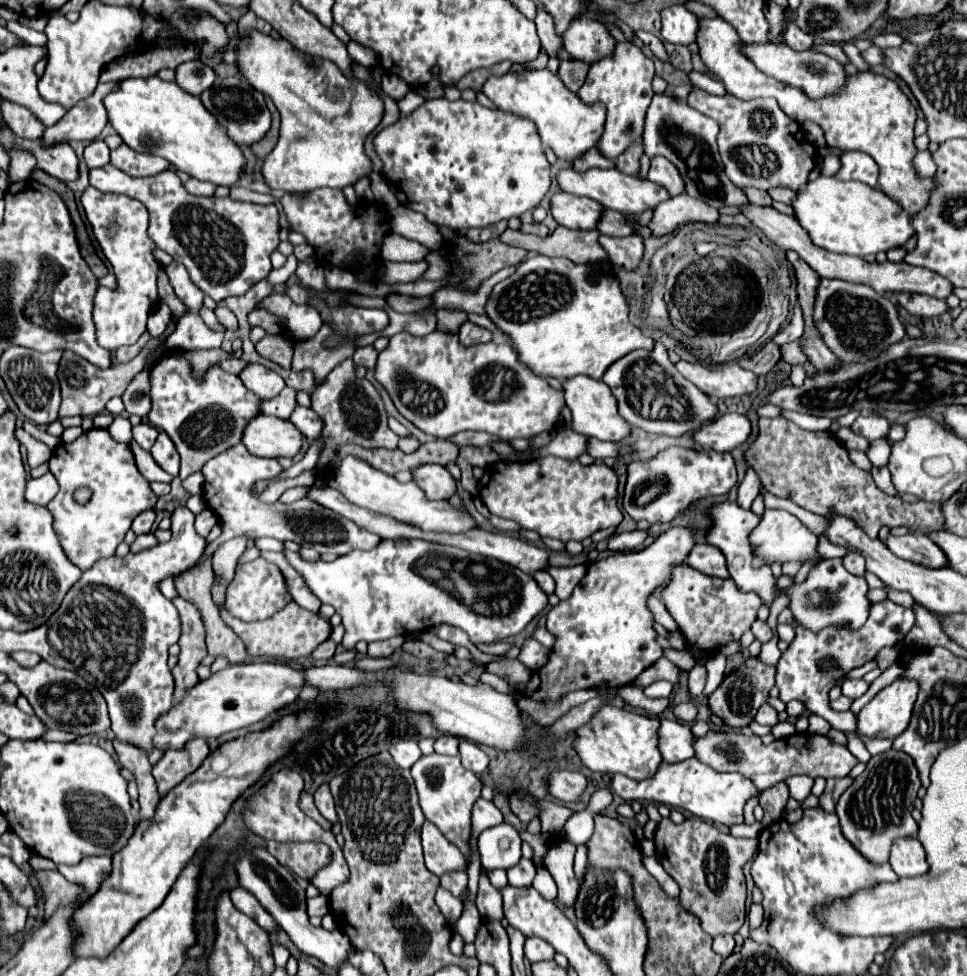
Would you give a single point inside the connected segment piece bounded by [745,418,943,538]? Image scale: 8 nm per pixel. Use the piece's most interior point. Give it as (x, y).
(813, 469)

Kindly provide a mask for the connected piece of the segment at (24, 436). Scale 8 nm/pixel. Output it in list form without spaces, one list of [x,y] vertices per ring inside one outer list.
[[[21,426],[15,428],[15,436],[27,448],[27,462],[29,462],[31,468],[35,468],[35,466],[43,464],[45,460],[49,460],[49,448],[43,442],[31,438],[31,434],[27,434]]]

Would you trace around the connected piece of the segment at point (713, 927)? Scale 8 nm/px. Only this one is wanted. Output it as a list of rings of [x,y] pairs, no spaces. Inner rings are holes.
[[[665,818],[655,832],[655,848],[663,868],[681,888],[679,900],[683,908],[701,920],[701,928],[709,936],[737,934],[745,922],[747,886],[743,866],[753,858],[757,840],[735,838],[705,824],[701,818],[685,820],[685,824],[675,824]]]

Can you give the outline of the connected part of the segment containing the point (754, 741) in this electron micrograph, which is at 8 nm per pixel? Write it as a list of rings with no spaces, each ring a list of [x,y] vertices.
[[[737,730],[727,732],[707,732],[705,738],[697,738],[697,758],[721,772],[739,772],[749,778],[761,792],[787,780],[795,774],[807,774],[811,778],[843,778],[857,764],[857,758],[847,750],[847,746],[831,742],[827,736],[801,732],[771,744],[763,744],[759,736],[743,736]]]

